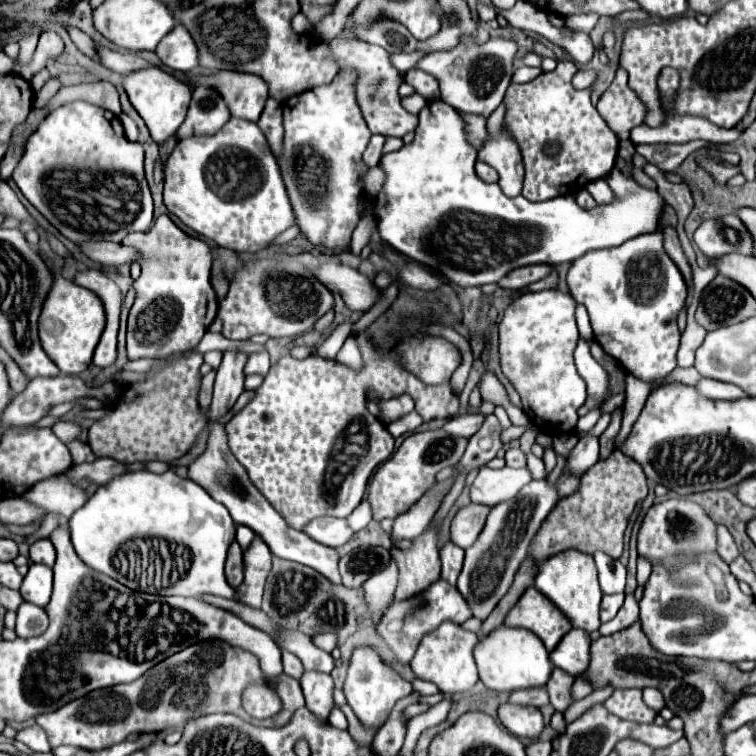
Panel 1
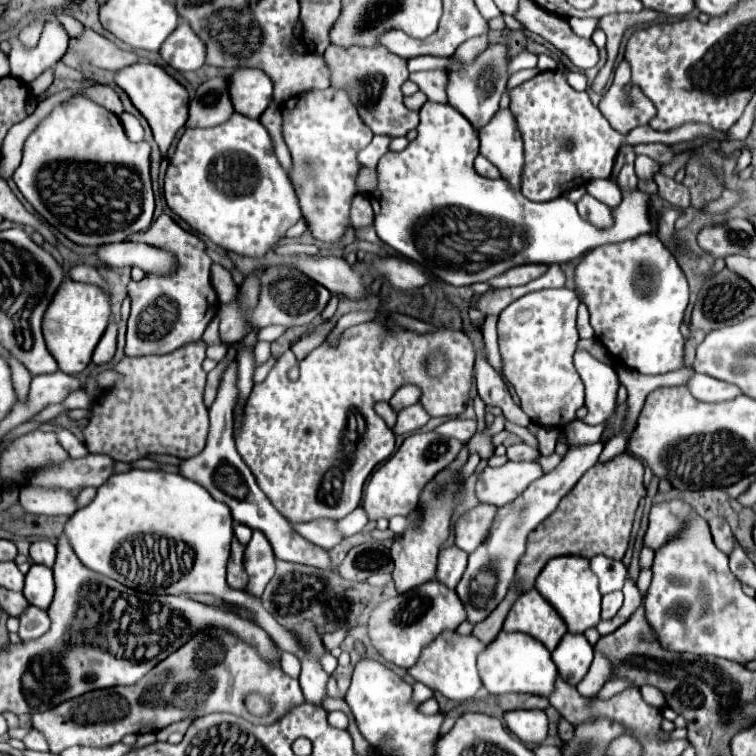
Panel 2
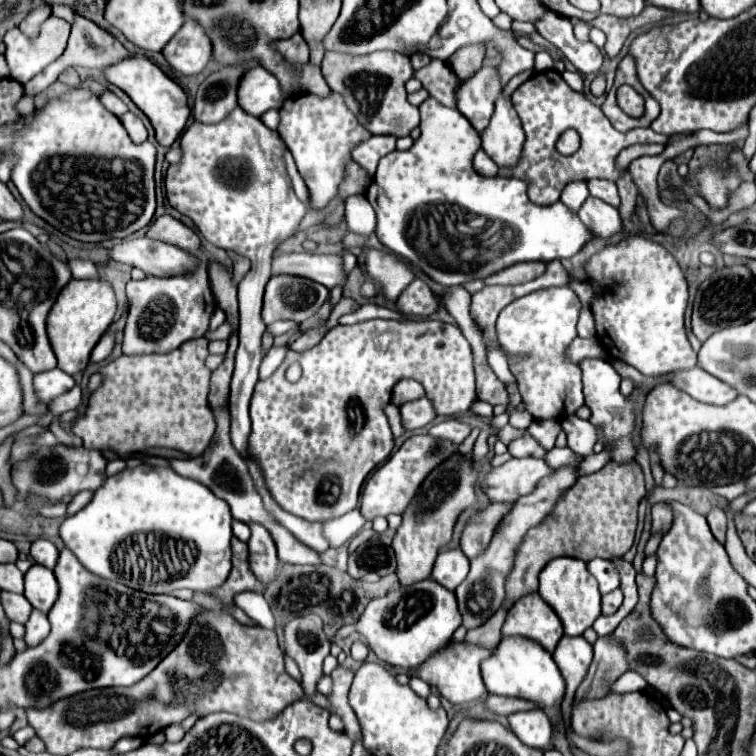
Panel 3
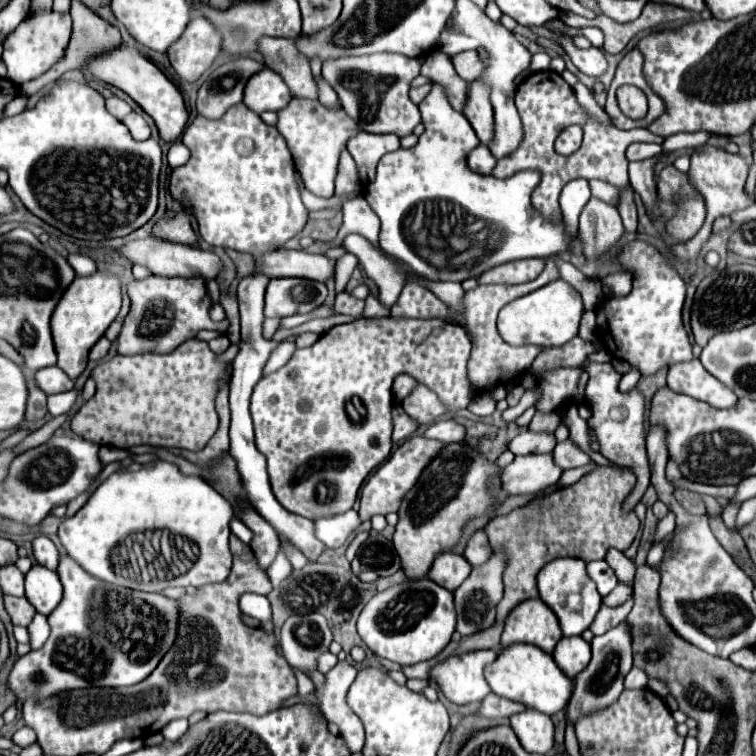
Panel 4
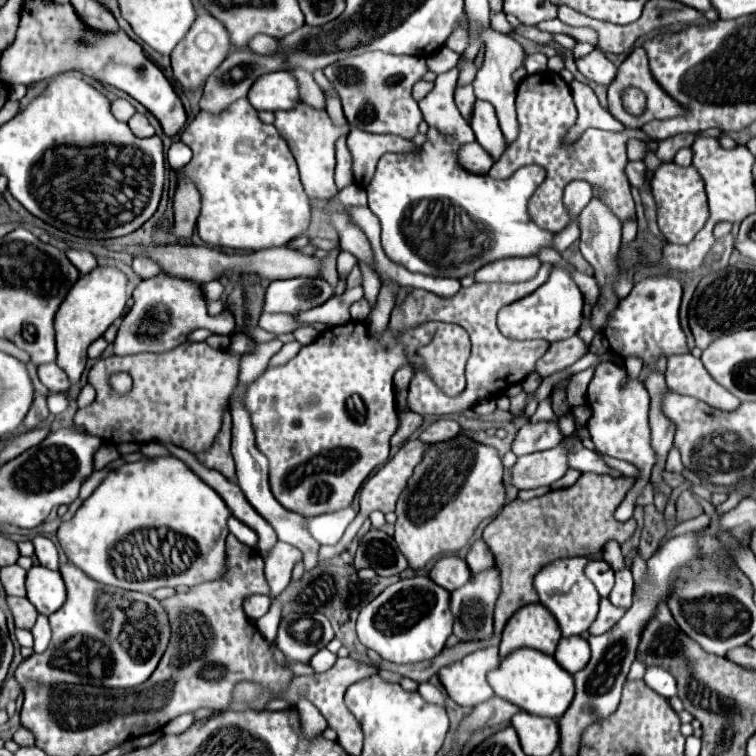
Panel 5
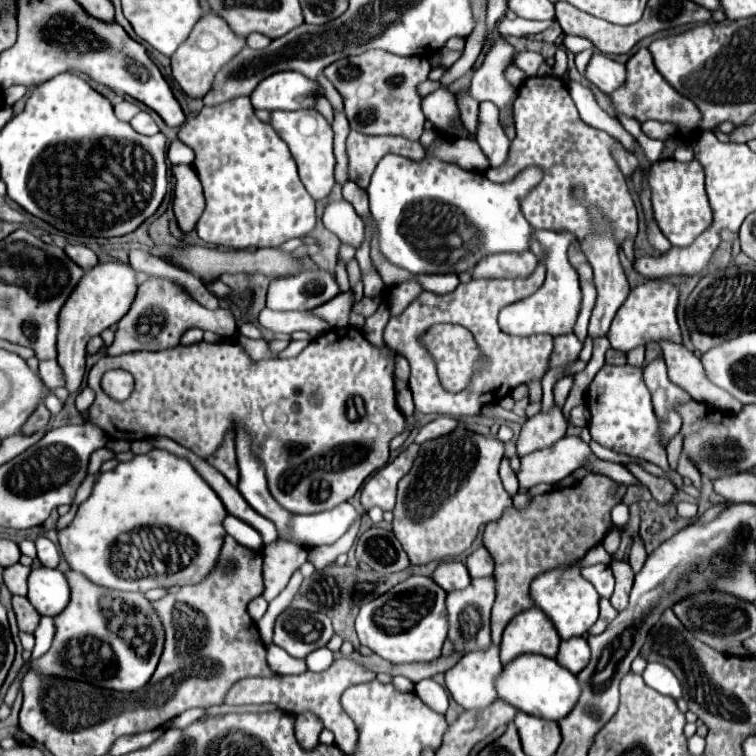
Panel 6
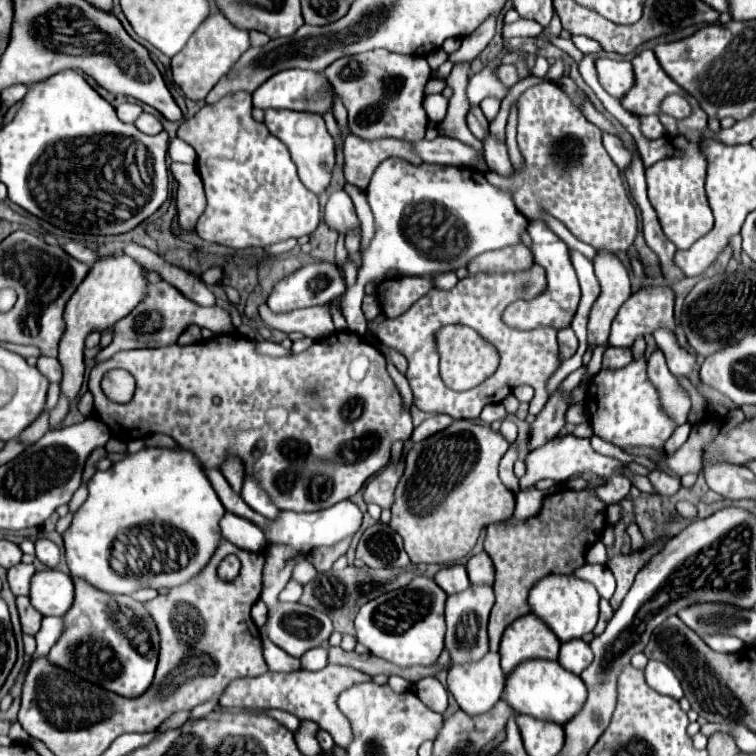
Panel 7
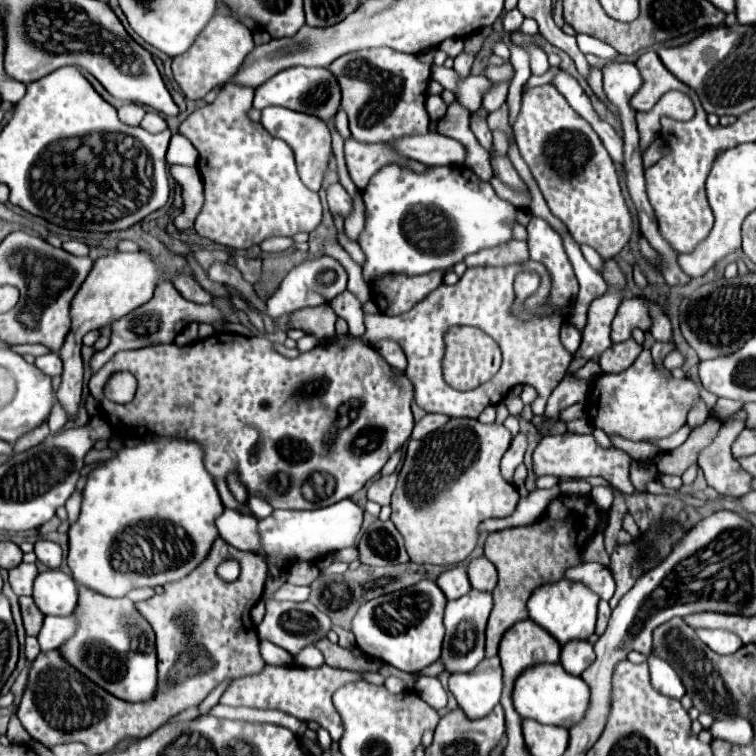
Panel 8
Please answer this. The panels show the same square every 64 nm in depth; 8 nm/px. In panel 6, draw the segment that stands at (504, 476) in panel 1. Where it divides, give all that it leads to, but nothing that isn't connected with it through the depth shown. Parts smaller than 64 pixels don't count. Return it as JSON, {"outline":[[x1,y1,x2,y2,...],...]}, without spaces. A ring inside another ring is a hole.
{"outline":[[564,436,554,446,536,450,520,458,518,484,520,490,528,490,536,484,556,484,574,470,578,470,588,458,590,448,578,436]]}

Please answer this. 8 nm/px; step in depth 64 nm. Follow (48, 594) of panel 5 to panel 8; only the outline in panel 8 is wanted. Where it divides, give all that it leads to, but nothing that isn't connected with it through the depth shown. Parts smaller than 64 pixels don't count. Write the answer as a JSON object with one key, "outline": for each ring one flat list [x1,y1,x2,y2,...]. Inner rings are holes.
{"outline":[[46,570,36,576,34,604,42,614,70,616,78,602,78,592,72,576,60,570]]}

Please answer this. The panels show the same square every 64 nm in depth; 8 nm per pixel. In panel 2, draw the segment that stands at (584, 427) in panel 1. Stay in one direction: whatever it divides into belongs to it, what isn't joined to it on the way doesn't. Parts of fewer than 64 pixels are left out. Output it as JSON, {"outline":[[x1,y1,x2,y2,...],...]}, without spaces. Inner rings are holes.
{"outline":[[576,350,574,366,586,386,588,414,582,418,582,422,600,424,612,420,616,414,616,392,620,386,614,368,598,362,586,350]]}

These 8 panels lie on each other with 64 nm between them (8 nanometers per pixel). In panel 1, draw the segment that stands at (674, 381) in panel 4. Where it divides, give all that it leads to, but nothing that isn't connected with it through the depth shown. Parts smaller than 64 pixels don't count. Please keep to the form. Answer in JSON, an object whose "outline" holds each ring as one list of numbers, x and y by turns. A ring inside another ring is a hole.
{"outline":[[702,378,696,386,706,398,712,398,712,400,738,400,738,398,746,398,748,394,734,386,734,384,726,384,726,382,716,382,716,380,710,380,710,378]]}

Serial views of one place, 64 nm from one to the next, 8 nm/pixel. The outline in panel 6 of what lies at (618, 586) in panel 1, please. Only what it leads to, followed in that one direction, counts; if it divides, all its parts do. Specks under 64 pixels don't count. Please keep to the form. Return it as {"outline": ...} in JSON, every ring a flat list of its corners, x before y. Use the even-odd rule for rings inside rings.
{"outline":[[608,564,586,566,586,568,582,568,582,576,594,584,594,588,598,590,598,594,602,598,610,598,612,596,614,576,612,576,612,570,610,570]]}

